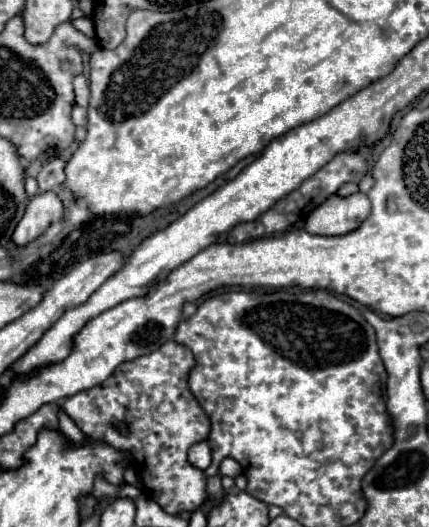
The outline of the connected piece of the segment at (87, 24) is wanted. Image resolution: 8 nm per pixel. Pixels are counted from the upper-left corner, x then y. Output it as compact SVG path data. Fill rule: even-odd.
M83 17L83 19L73 19L71 25L75 29L79 29L81 33L87 33L87 37L95 37L95 27L93 27L93 21L89 17Z

